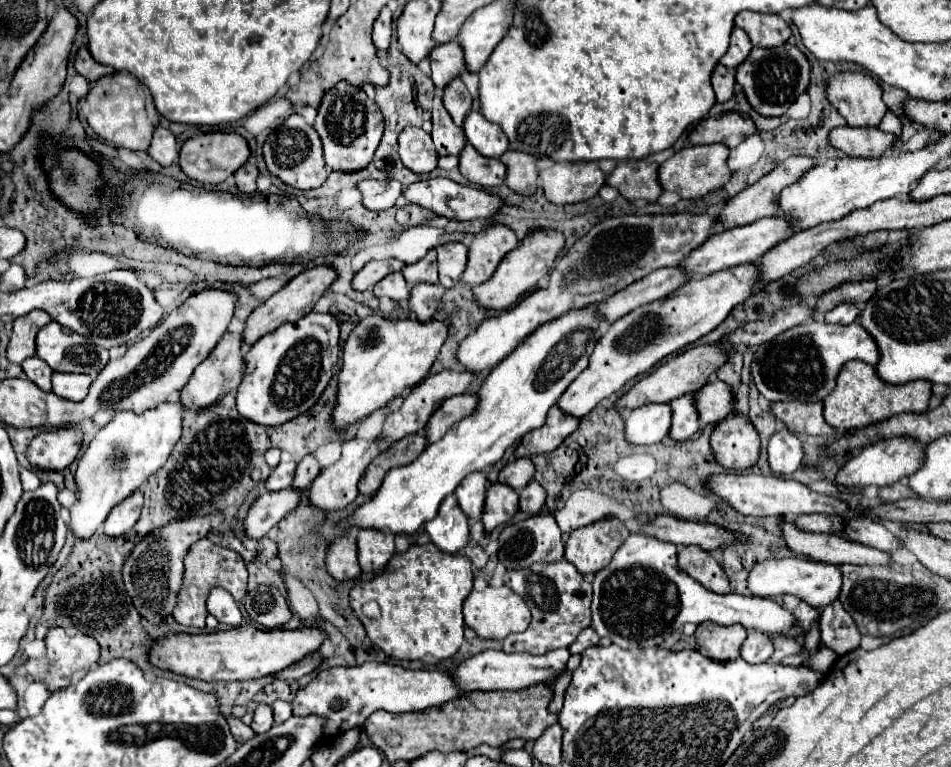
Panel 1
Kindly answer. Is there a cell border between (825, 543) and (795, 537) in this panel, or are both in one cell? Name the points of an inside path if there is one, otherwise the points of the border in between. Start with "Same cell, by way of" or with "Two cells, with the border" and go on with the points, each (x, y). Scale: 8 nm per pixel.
Same cell, by way of (810, 542)

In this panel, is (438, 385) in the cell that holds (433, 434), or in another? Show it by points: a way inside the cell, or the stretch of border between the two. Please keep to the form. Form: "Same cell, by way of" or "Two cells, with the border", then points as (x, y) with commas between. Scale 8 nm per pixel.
Two cells, with the border (425, 429), (433, 412), (438, 410), (447, 398), (468, 393)

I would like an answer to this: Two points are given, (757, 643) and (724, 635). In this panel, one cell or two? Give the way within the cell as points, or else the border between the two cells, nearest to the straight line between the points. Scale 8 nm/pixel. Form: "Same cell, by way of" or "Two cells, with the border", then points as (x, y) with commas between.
Two cells, with the border (740, 657), (741, 646), (743, 645), (743, 642), (745, 642), (745, 640), (747, 639), (748, 631)

